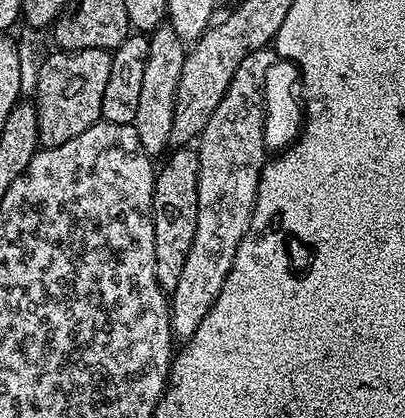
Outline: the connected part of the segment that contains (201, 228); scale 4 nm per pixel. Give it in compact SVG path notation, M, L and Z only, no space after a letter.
M274 49L249 52L249 56L237 64L237 72L233 72L233 80L229 80L229 88L225 88L225 96L221 96L217 112L213 112L209 124L205 124L198 136L197 232L193 232L193 248L189 248L189 257L177 280L177 288L169 294L171 333L176 339L186 340L197 332L197 324L205 320L209 308L213 308L221 292L221 284L225 284L225 276L229 276L233 256L237 256L241 240L251 229L251 217L259 191L259 174L265 161L265 72L275 61L277 55Z

